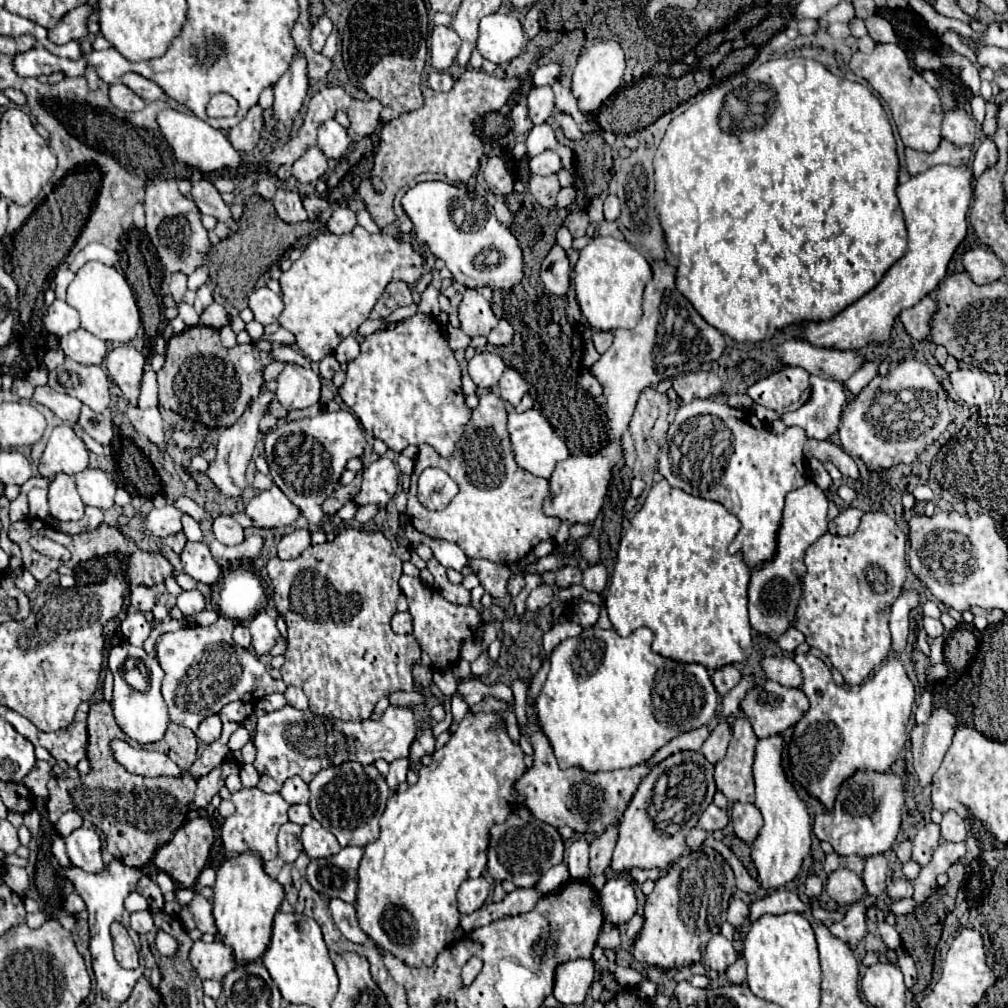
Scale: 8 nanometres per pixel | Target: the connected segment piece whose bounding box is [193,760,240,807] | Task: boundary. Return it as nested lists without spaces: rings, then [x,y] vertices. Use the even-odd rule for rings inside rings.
[[[227,760],[197,781],[197,791],[195,791],[195,797],[193,797],[193,803],[197,807],[207,807],[211,803],[213,795],[217,795],[219,789],[225,785],[225,776],[229,775],[229,769],[230,773],[231,769],[234,769],[234,773],[240,772],[238,764]]]

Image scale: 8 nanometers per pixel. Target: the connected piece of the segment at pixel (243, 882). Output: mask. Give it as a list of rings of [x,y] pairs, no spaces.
[[[245,851],[221,863],[221,867],[217,869],[217,881],[213,891],[213,917],[221,941],[233,947],[233,953],[239,961],[257,961],[263,955],[263,949],[267,949],[267,941],[271,939],[273,917],[279,913],[279,907],[285,899],[283,887],[277,879],[267,875],[259,853]]]

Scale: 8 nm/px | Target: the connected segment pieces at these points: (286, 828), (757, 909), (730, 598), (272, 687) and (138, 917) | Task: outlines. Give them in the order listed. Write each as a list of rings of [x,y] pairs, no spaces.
[[[285,823],[279,831],[279,837],[277,837],[277,843],[279,843],[279,859],[283,863],[291,863],[299,857],[299,853],[303,851],[303,845],[301,845],[301,827],[295,825],[295,823]]]
[[[775,889],[751,905],[747,919],[749,919],[749,925],[753,925],[763,913],[781,915],[781,913],[789,913],[789,911],[801,913],[803,909],[805,909],[805,905],[799,901],[799,897],[795,893],[791,893],[787,889]]]
[[[667,481],[655,483],[645,505],[635,513],[631,527],[621,537],[617,563],[605,595],[605,607],[613,629],[621,637],[627,637],[639,627],[649,627],[655,633],[655,653],[679,663],[699,663],[707,671],[745,663],[753,645],[747,615],[747,585],[751,571],[743,565],[743,557],[727,553],[739,527],[739,519],[721,503],[691,497],[681,489],[673,489]]]
[[[219,615],[219,619],[209,627],[183,627],[159,637],[157,659],[165,671],[161,693],[173,723],[195,731],[205,717],[219,713],[227,703],[257,703],[269,693],[285,691],[285,683],[281,679],[273,679],[257,655],[247,649],[239,649],[233,643],[233,629],[235,621]]]
[[[149,910],[139,911],[131,915],[131,928],[139,935],[146,934],[154,927],[152,914]]]

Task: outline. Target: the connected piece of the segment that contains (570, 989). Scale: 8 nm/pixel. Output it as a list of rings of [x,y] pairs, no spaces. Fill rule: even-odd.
[[[590,959],[567,961],[559,965],[553,987],[555,999],[565,1007],[581,1005],[593,983],[593,977],[595,977],[595,965]]]

